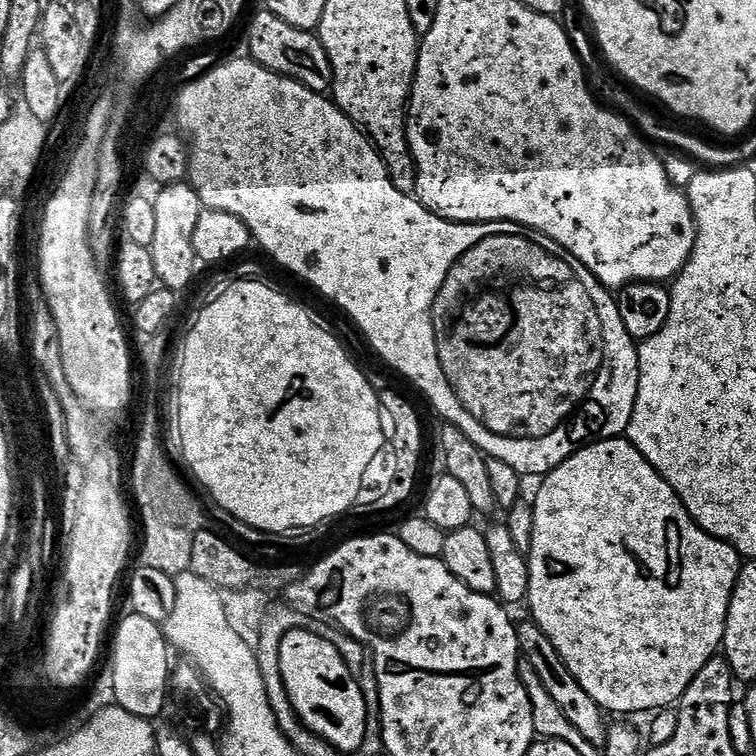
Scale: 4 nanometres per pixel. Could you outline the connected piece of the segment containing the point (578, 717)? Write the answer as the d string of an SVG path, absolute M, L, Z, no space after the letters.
M525 618L524 621L516 624L516 637L523 659L528 660L530 666L534 666L538 678L542 678L542 686L546 686L550 698L554 698L554 702L558 702L562 714L566 714L566 718L570 718L574 728L588 742L598 749L603 749L610 727L609 721L604 721L606 713L604 709L596 705L594 698L590 698L590 694L586 694L586 690L582 690L582 686L578 686L578 678L574 678L574 674L570 674L570 666L566 666L566 662L562 662L562 654L558 654L554 642L550 642L550 638L542 632L542 626L538 626L531 618Z

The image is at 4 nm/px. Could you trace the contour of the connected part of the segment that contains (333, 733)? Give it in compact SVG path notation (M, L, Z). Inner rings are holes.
M295 628L282 638L280 665L282 682L300 723L313 736L321 736L337 753L358 751L370 729L366 702L350 666L346 666L342 654L338 654L336 644L319 636L316 630Z

